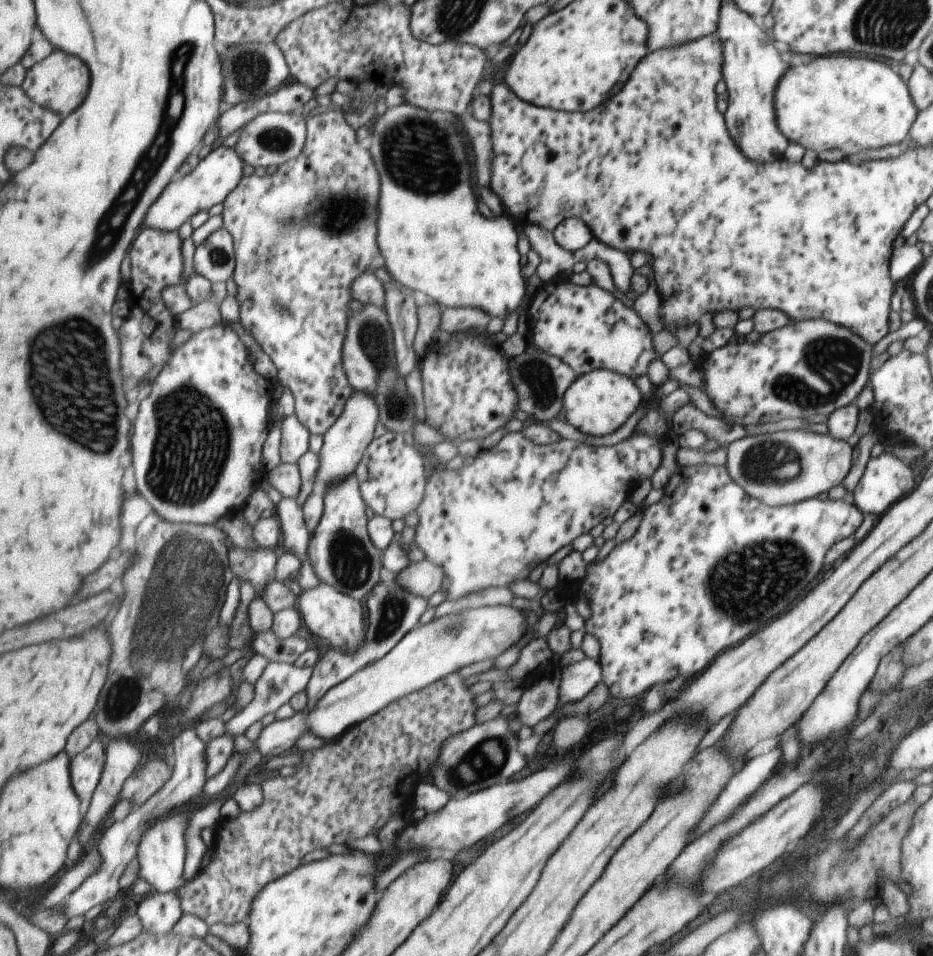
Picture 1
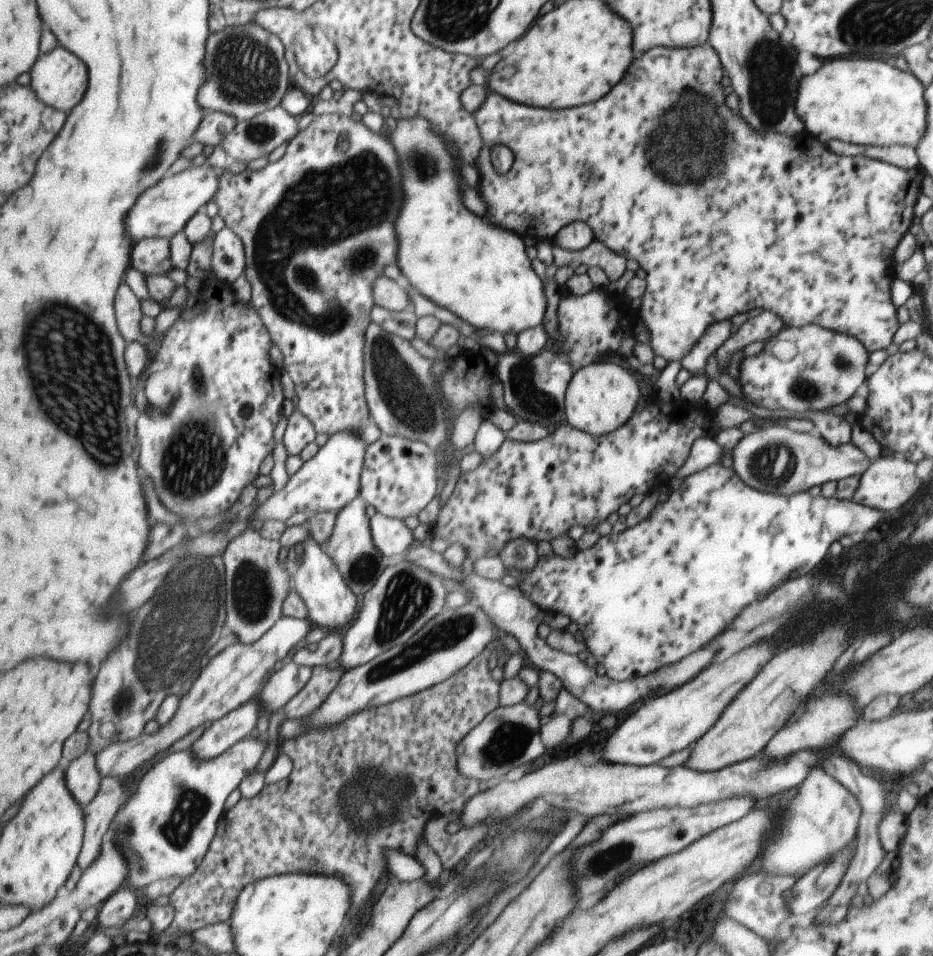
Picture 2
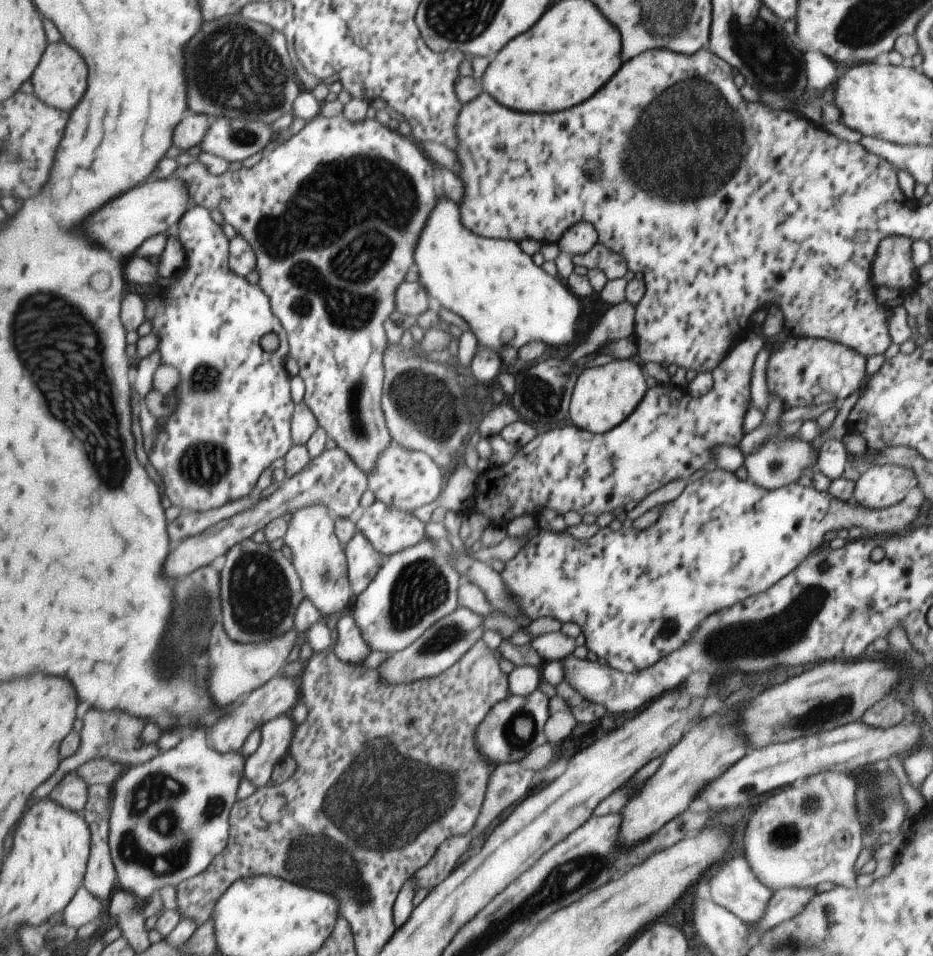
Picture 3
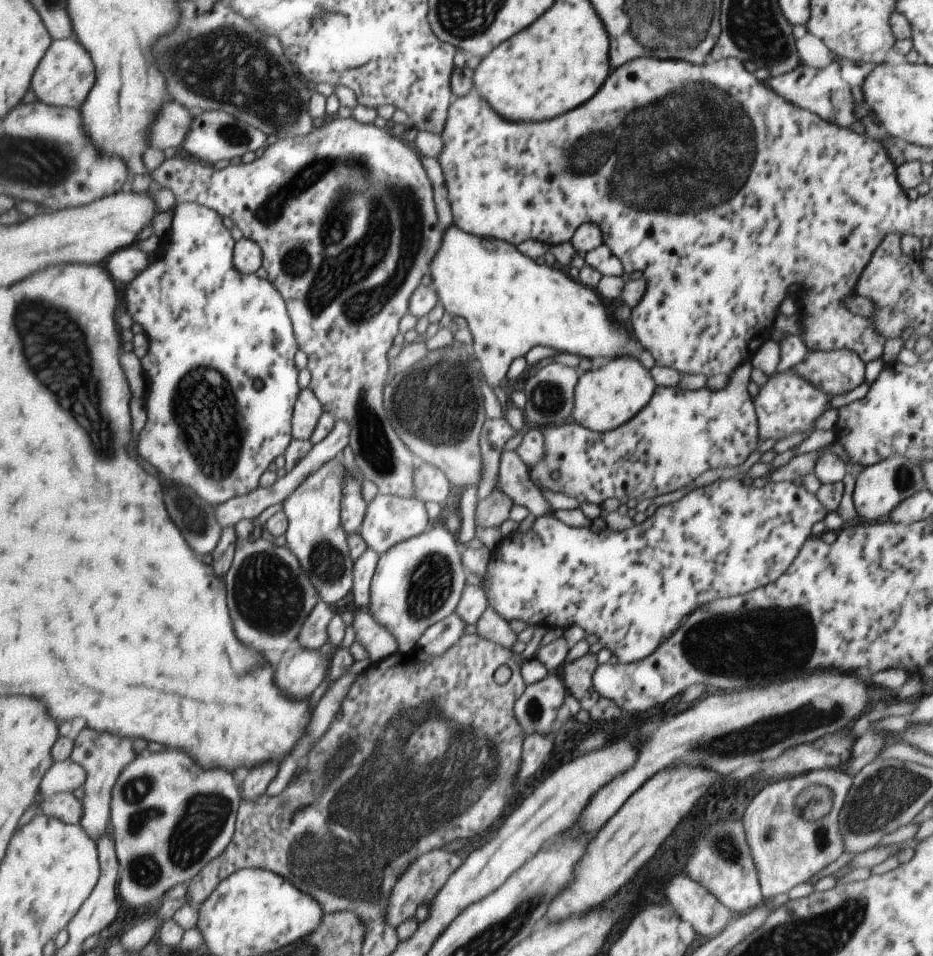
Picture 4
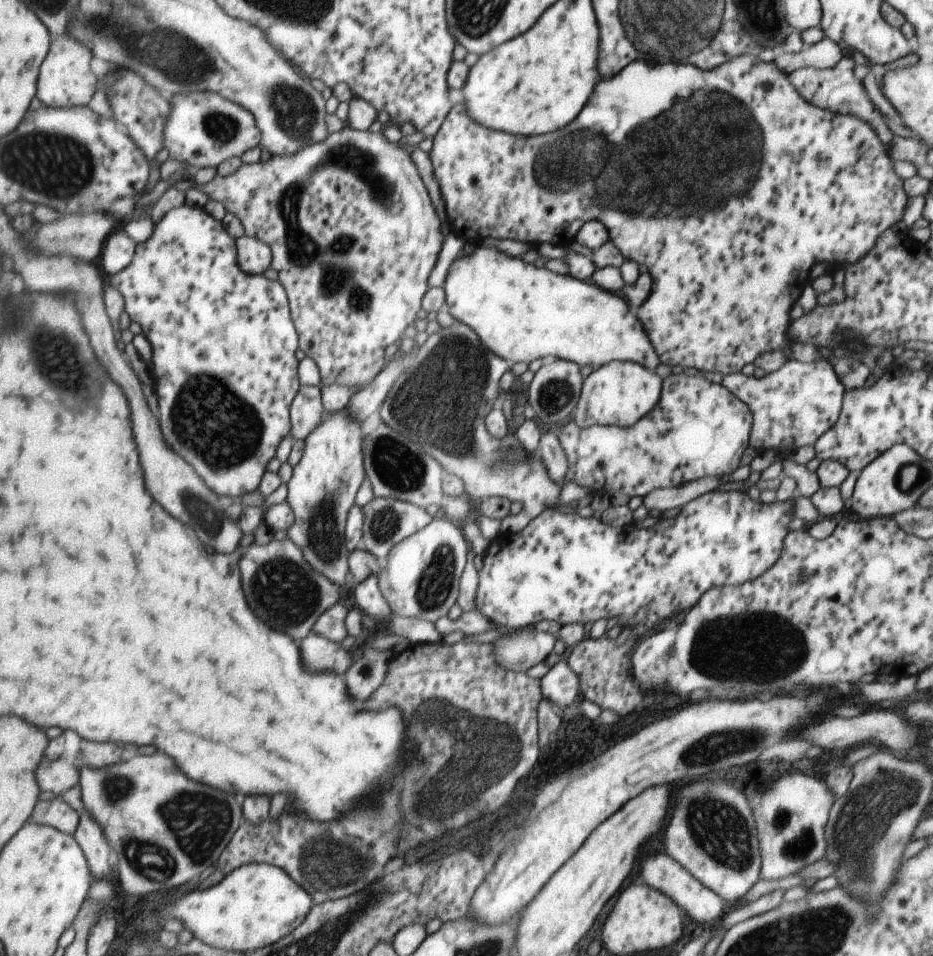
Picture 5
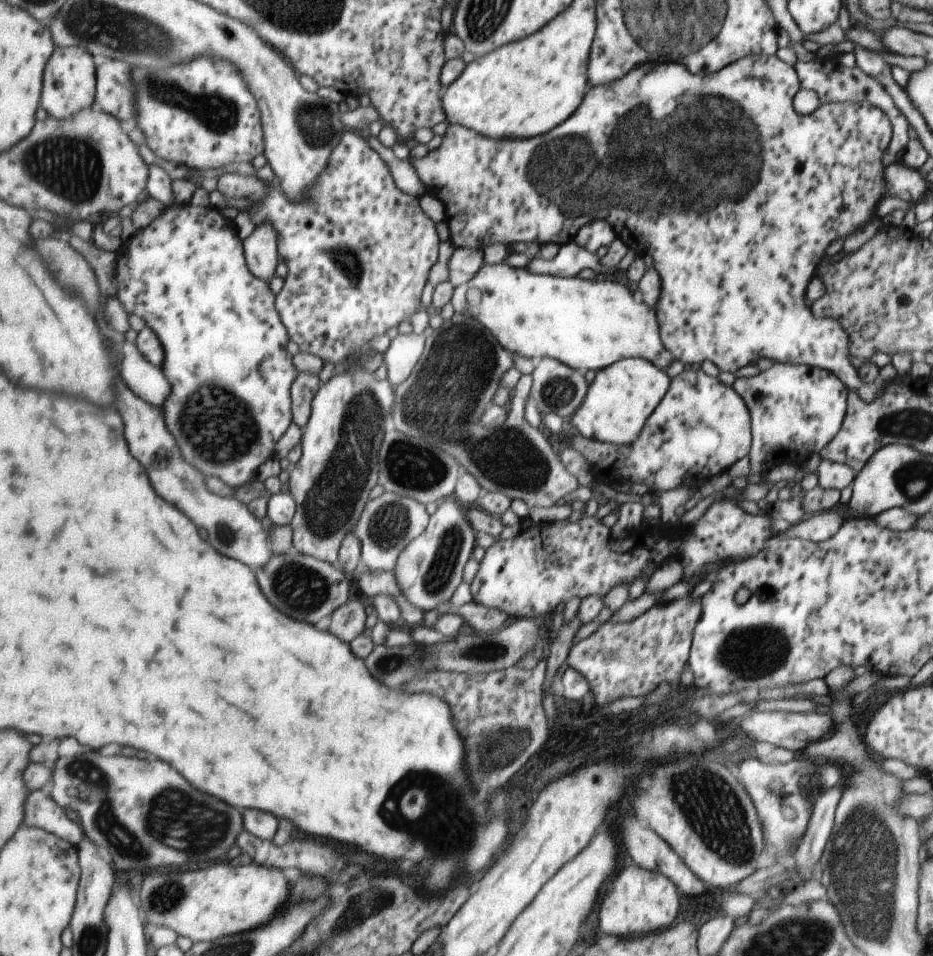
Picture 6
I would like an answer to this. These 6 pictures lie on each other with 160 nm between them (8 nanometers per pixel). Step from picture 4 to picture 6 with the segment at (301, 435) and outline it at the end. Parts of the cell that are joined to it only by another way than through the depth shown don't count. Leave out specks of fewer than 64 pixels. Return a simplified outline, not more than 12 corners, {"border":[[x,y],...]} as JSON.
{"border":[[300,373],[292,386],[294,422],[302,429],[312,416],[319,376]]}

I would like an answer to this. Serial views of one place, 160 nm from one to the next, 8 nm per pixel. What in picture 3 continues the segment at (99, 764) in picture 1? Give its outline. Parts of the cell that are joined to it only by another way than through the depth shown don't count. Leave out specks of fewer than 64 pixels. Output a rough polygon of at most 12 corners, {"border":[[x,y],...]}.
{"border":[[74,770],[48,798],[72,811],[88,803],[88,782]]}

